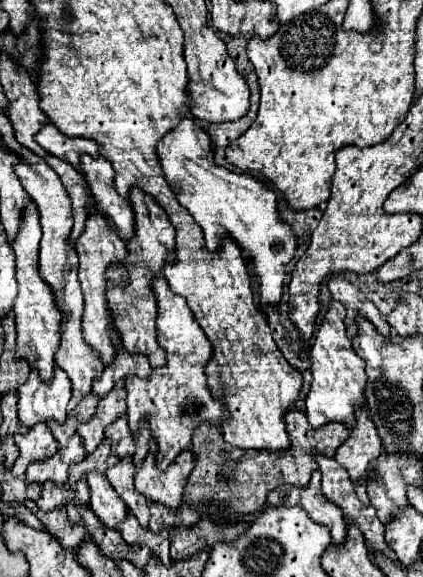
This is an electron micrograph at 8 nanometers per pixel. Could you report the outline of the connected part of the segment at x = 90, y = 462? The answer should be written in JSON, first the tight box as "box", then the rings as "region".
{"box":[69,439,119,487],"region":[[[105,439],[105,441],[97,447],[97,453],[87,455],[81,463],[73,465],[73,467],[69,469],[69,487],[75,487],[75,485],[77,485],[77,481],[79,481],[83,475],[91,473],[91,471],[107,473],[107,469],[109,469],[109,467],[117,465],[117,463],[119,463],[119,459],[117,459],[117,457],[113,457],[113,455],[109,453],[109,449],[111,449],[111,445],[109,445],[109,441]]]}

